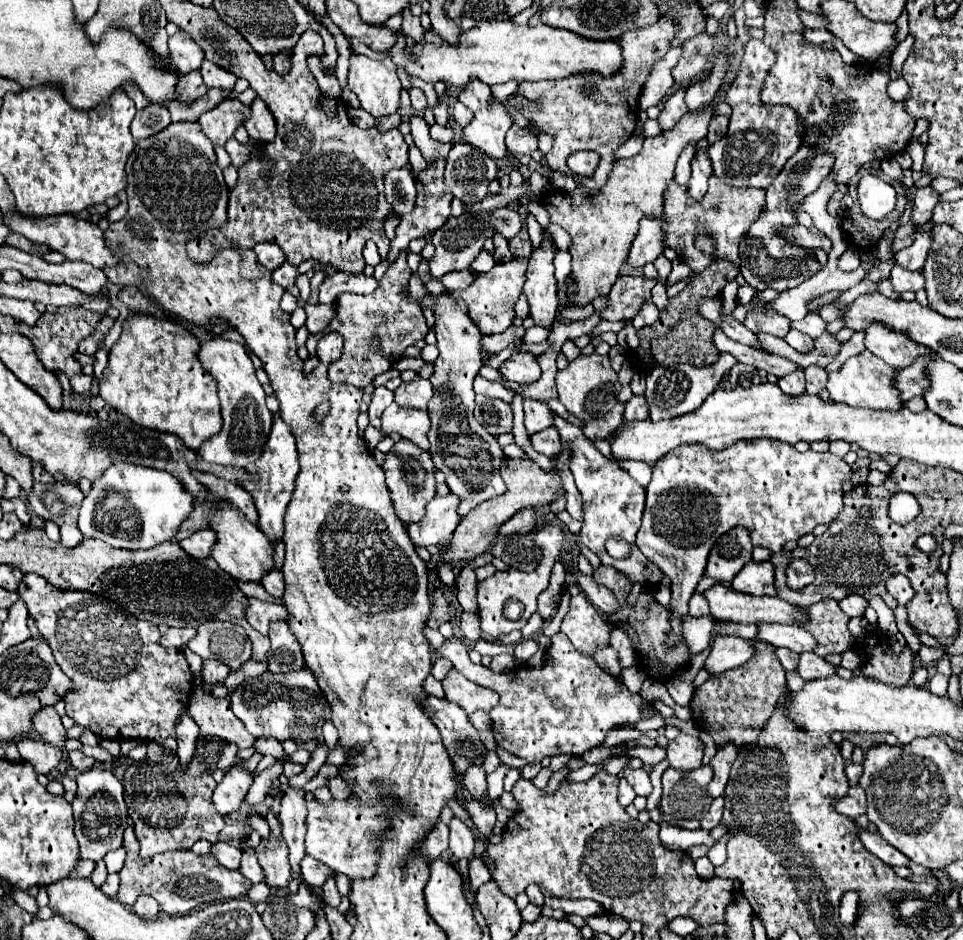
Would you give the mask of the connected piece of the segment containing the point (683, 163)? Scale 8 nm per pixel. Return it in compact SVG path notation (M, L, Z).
M687 147L679 161L677 161L677 167L675 167L675 181L681 185L681 187L687 187L689 185L689 177L691 177L691 159L693 159L693 147Z

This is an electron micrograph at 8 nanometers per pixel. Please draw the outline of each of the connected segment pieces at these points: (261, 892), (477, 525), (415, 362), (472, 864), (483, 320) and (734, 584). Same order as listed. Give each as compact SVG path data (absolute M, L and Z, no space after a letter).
M257 883L247 891L247 899L251 903L259 903L259 901L267 901L269 899L269 885L267 883Z
M503 459L501 477L507 485L507 491L501 497L493 497L493 499L481 503L465 519L461 519L461 523L457 525L457 529L453 533L453 541L451 541L449 549L441 555L443 563L463 565L467 561L473 561L477 555L481 555L489 549L493 537L497 535L497 529L505 521L509 521L515 513L519 513L521 509L527 509L527 507L535 509L541 505L551 505L553 501L557 501L565 495L565 489L561 487L561 477L557 475L555 461L553 461L551 471L545 471L545 469L537 467L531 459Z
M403 357L401 359L401 363L395 363L395 367L399 369L399 371L405 371L405 369L413 369L415 373L421 369L425 365L425 361L421 359L421 357Z
M473 857L469 861L469 879L471 879L471 887L479 889L483 883L487 883L491 879L491 873L487 869L485 863L481 863L481 859Z
M515 257L507 263L495 263L495 267L491 271L477 273L475 281L467 289L445 291L445 293L449 293L451 297L459 297L467 305L467 315L481 329L483 335L503 333L513 323L513 305L519 299L521 289L523 289L527 263L529 263L529 257Z
M749 561L729 583L733 591L747 593L747 595L775 595L773 585L773 571L775 567L769 561Z

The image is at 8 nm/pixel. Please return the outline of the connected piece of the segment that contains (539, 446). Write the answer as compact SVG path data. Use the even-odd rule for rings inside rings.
M547 427L545 431L533 433L531 443L533 443L535 451L539 451L539 453L543 453L547 457L559 455L559 451L561 451L561 441L557 439L557 431L553 431L553 427Z

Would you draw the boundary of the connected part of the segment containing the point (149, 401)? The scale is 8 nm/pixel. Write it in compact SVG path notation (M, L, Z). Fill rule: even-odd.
M131 313L119 341L109 351L107 367L99 379L99 395L113 409L129 415L133 423L179 435L189 449L197 451L205 439L221 431L217 383L203 369L199 349L199 339L177 321Z

